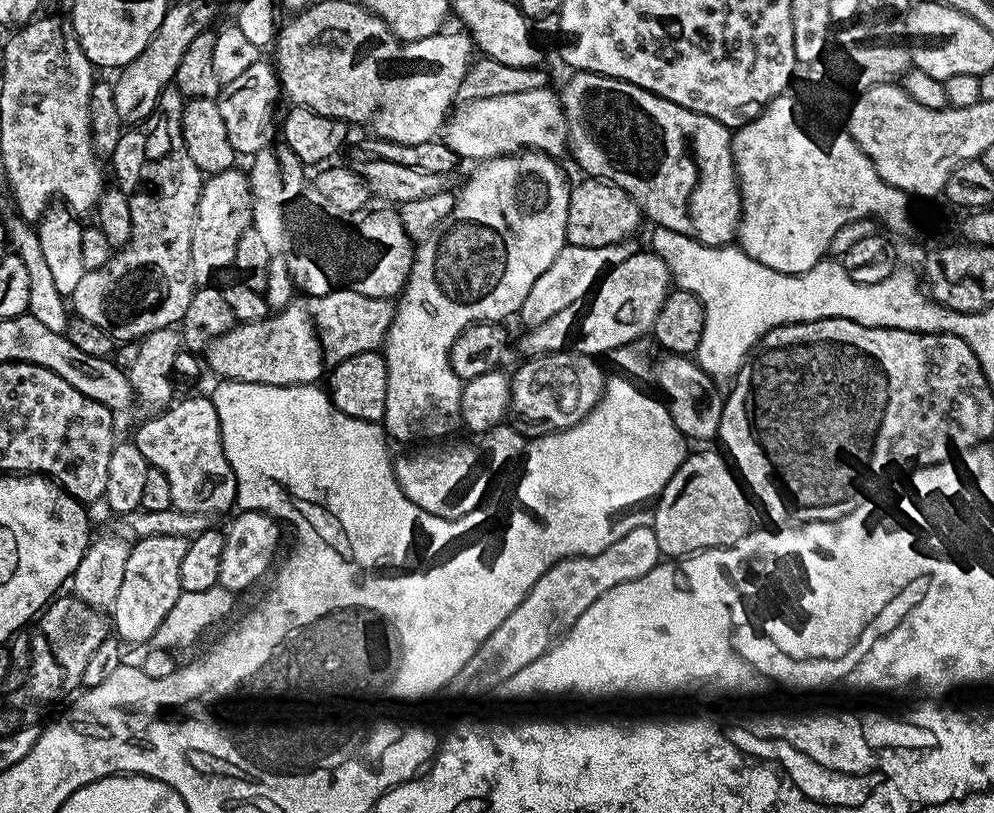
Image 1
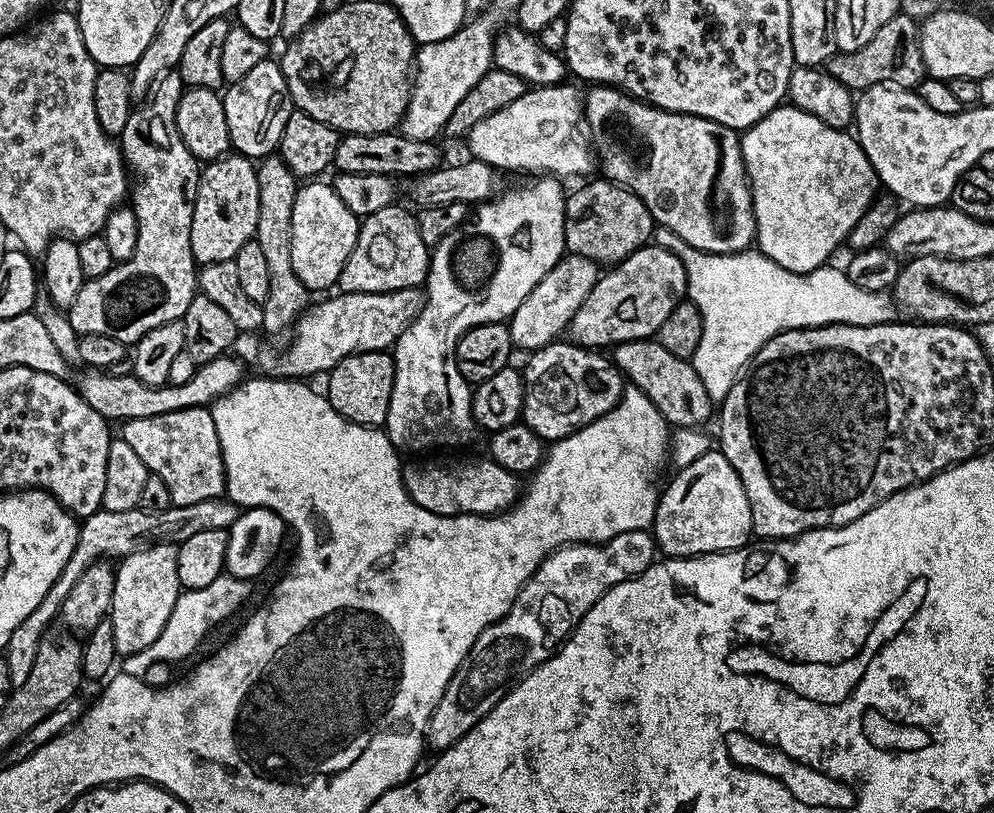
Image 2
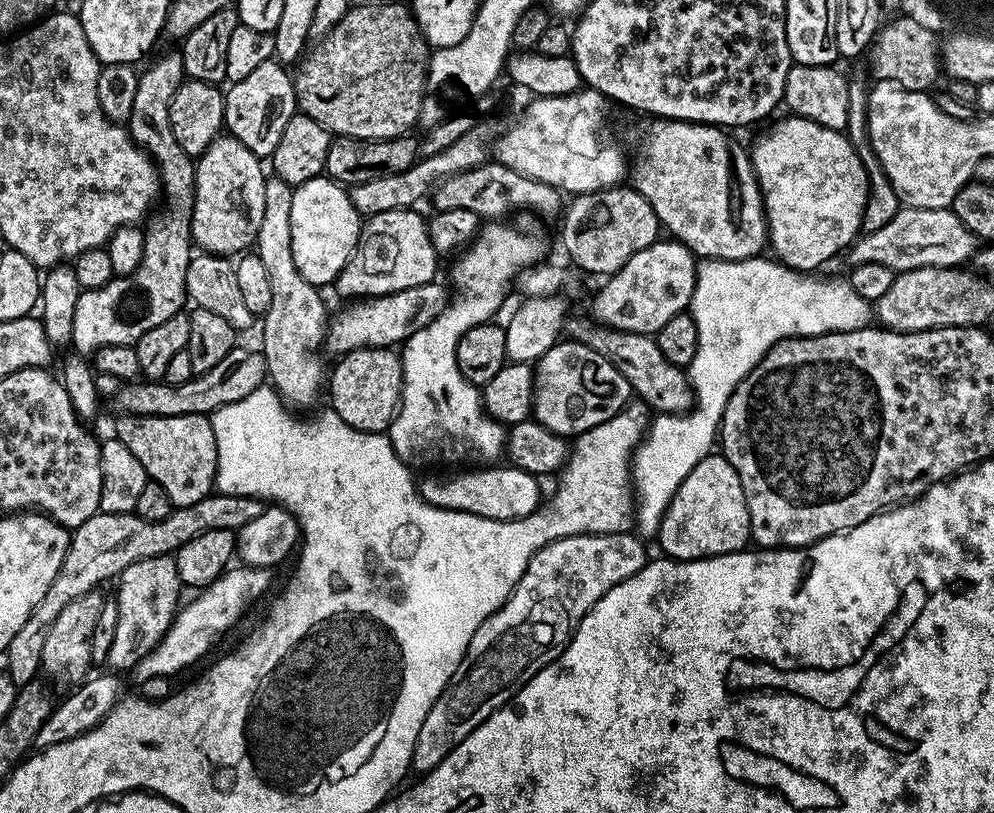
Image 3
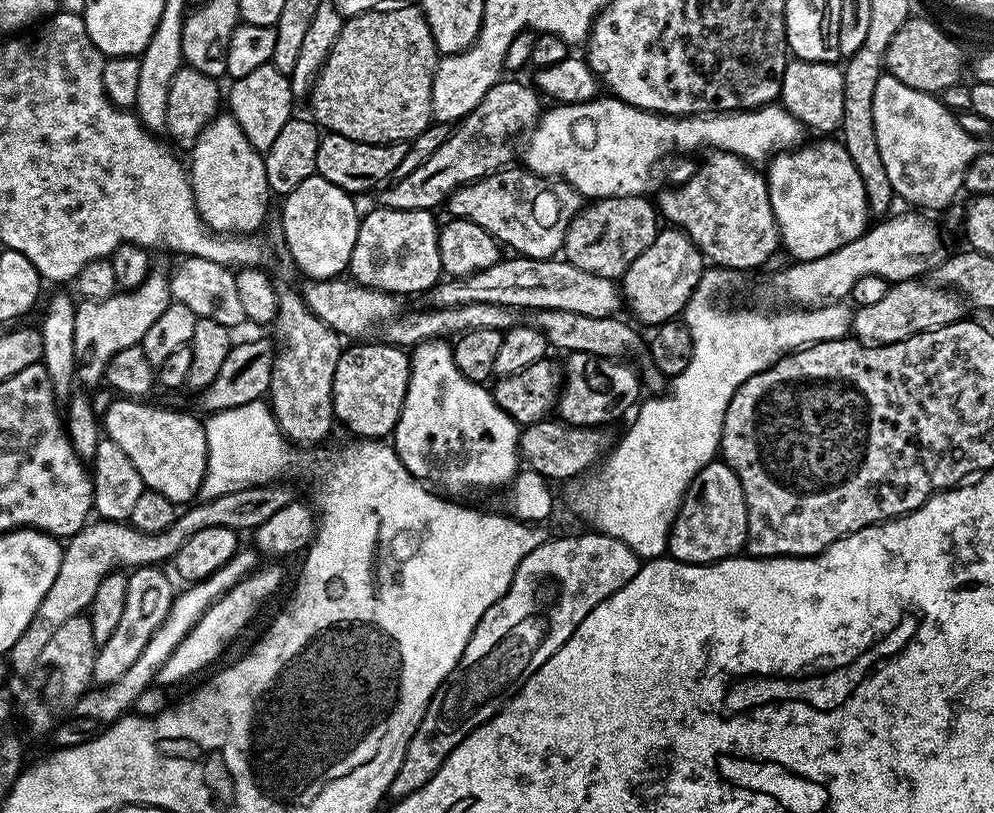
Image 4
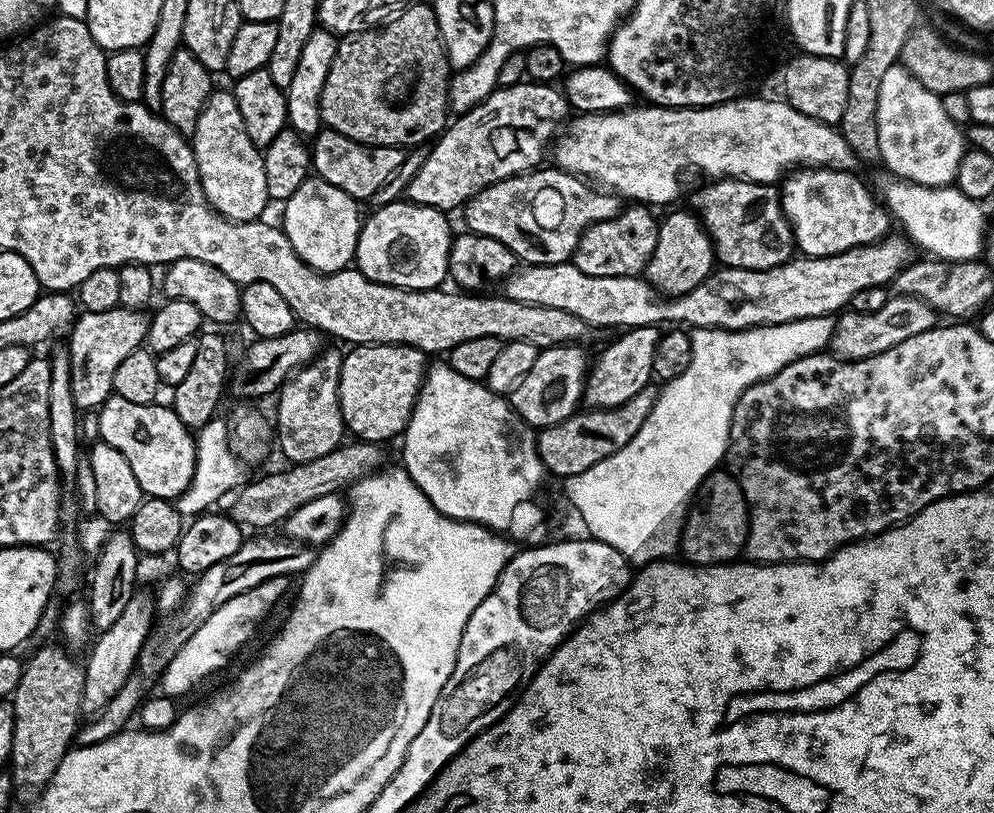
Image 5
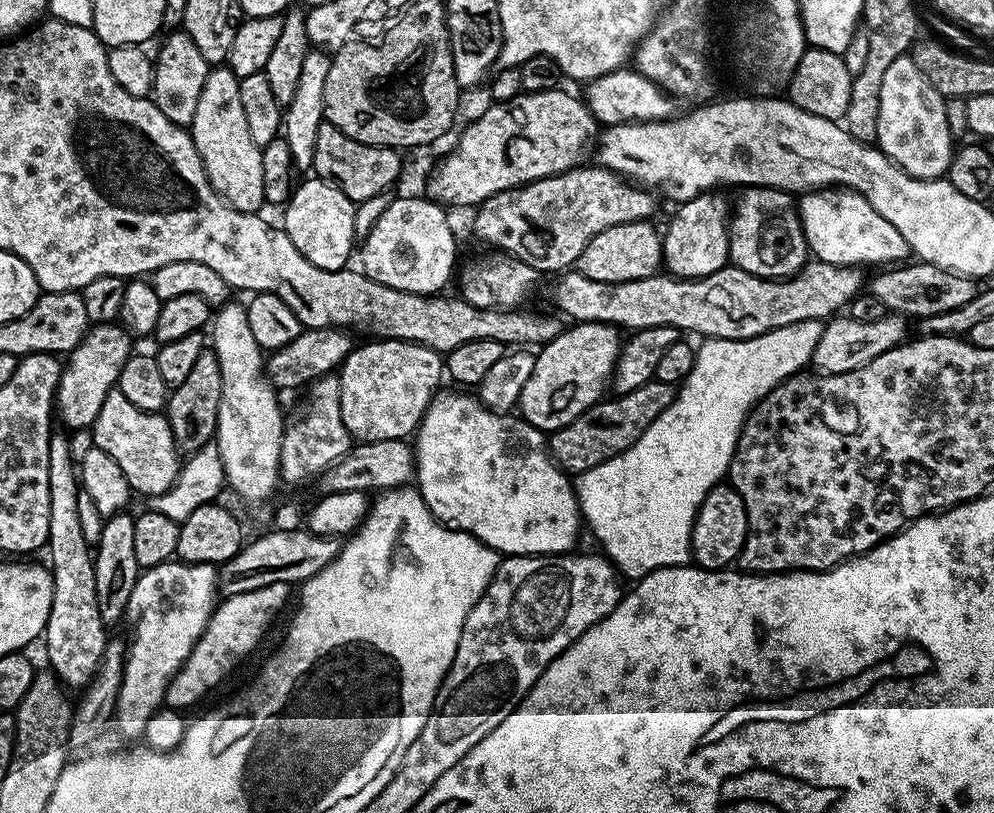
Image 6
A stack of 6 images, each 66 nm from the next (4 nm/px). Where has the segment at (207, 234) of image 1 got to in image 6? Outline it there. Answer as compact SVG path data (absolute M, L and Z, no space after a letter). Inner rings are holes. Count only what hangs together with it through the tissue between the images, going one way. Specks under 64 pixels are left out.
M213 67L198 97L198 110L194 110L190 131L212 189L234 210L259 213L260 207L266 204L262 190L262 154L246 126L240 81L241 77L234 75L231 68Z

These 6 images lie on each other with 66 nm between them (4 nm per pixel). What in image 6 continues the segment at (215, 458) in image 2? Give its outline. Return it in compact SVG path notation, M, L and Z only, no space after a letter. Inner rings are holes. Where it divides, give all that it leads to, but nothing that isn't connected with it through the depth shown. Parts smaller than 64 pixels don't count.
M113 390L106 402L102 402L102 410L94 425L95 432L95 447L106 450L106 454L118 462L133 493L140 495L141 492L145 498L151 498L169 492L174 486L182 467L182 453L174 442L167 415L138 410L134 402L127 400L126 394Z

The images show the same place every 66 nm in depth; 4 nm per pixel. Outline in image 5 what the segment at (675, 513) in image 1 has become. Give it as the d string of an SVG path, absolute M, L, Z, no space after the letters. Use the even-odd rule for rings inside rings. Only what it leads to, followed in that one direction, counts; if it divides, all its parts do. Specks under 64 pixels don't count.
M727 470L712 472L700 484L700 489L684 518L679 551L689 564L726 564L743 553L748 540L748 503L738 482Z

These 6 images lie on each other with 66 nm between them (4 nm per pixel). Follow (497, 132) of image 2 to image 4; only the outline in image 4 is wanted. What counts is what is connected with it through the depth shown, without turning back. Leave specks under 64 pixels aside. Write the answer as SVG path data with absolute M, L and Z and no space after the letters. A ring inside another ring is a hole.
M611 94L601 95L599 98L591 100L590 102L582 102L581 104L556 104L552 109L545 111L541 115L539 123L532 129L530 135L526 140L526 147L522 152L522 160L526 165L528 171L537 172L539 176L551 176L564 180L575 191L579 192L581 197L591 198L592 200L605 200L611 196L643 196L649 190L648 187L652 184L652 171L656 168L656 163L659 160L664 160L667 156L672 156L675 152L696 152L699 148L703 150L719 150L722 152L729 152L734 154L740 160L745 162L757 162L756 160L764 160L763 162L771 161L772 157L793 148L799 148L805 143L806 129L804 125L798 122L798 118L794 118L786 109L779 103L773 102L764 108L753 108L750 112L717 112L707 116L662 116L658 112L647 112L641 108L630 106L626 102L616 99Z

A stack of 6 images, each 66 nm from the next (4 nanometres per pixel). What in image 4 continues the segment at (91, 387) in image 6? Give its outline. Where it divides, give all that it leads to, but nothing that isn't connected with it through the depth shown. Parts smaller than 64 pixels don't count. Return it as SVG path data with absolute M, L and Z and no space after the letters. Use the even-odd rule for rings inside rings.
M153 271L137 288L117 290L113 296L105 300L86 300L77 303L76 317L74 318L74 358L76 359L76 380L84 384L100 384L104 378L104 371L114 358L122 350L139 344L143 340L146 330L162 315L162 310L173 303L172 290L169 284L169 277L160 272Z

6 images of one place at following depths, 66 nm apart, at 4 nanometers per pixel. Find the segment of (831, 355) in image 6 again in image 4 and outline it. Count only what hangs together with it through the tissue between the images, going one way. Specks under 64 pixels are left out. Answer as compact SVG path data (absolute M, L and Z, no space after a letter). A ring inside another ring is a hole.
M917 278L893 283L879 302L856 308L852 315L851 335L866 344L893 344L919 332L938 330L965 319L966 301L960 293L924 282Z

